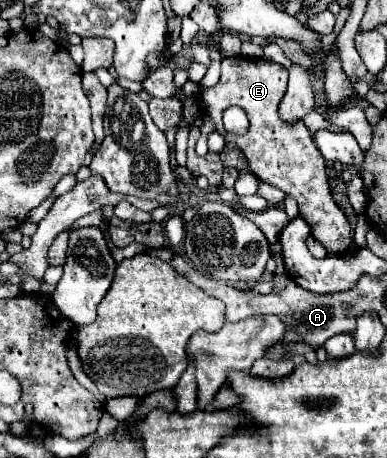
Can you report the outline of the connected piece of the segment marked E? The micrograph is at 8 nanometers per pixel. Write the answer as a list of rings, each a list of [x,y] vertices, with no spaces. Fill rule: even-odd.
[[[245,56],[223,58],[221,62],[221,78],[211,88],[199,90],[199,108],[203,116],[209,116],[215,122],[217,132],[225,138],[225,142],[233,142],[249,162],[251,172],[293,196],[299,204],[299,216],[309,224],[311,236],[315,236],[331,254],[345,252],[353,238],[351,226],[347,222],[345,212],[335,204],[329,176],[325,168],[325,158],[319,154],[307,126],[303,120],[285,122],[279,116],[279,102],[287,92],[287,68],[277,66],[267,60],[255,60]],[[229,106],[239,106],[247,112],[249,132],[245,136],[233,136],[223,128],[221,116]]]

